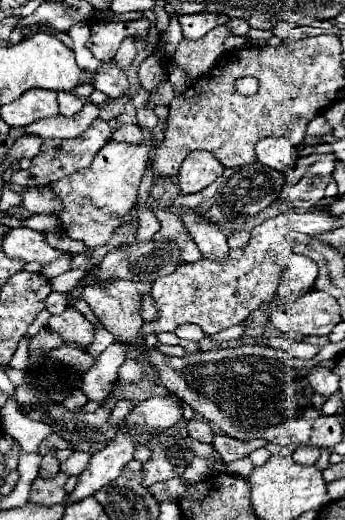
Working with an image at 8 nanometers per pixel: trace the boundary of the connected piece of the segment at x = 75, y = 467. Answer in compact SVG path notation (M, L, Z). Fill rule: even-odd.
M73 452L65 462L61 462L61 472L67 476L79 476L81 468L85 468L85 460L89 460L91 454L87 452Z

